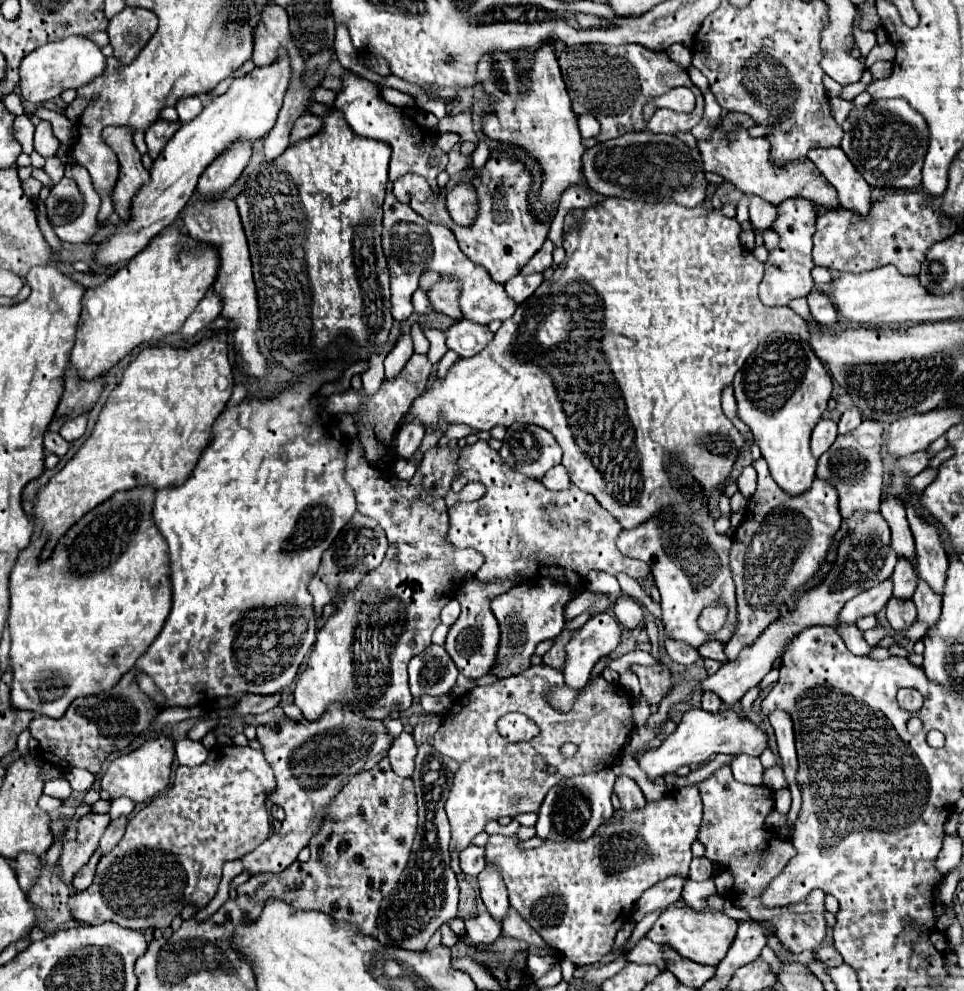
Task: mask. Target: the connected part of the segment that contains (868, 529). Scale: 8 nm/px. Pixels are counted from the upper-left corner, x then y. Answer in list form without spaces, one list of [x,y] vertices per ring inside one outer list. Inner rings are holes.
[[[858,512],[856,516],[850,516],[846,518],[846,526],[848,526],[848,534],[840,540],[838,544],[838,554],[836,554],[836,560],[828,572],[828,576],[818,584],[814,586],[812,590],[804,592],[800,598],[796,598],[794,602],[794,608],[788,612],[788,616],[780,616],[776,618],[760,636],[756,642],[752,642],[750,646],[746,646],[736,660],[730,660],[726,662],[716,674],[708,676],[706,680],[702,682],[696,682],[696,680],[688,680],[688,682],[682,682],[680,686],[674,686],[670,690],[668,696],[664,696],[664,700],[660,702],[660,708],[656,714],[652,714],[646,722],[646,726],[654,726],[654,724],[662,724],[668,716],[668,708],[676,702],[682,702],[686,700],[690,694],[696,692],[696,688],[700,692],[714,692],[722,698],[724,704],[728,706],[734,706],[750,688],[754,688],[756,684],[760,684],[760,680],[772,670],[772,664],[776,658],[780,658],[786,648],[790,646],[790,642],[806,628],[810,626],[832,626],[836,628],[836,632],[842,636],[846,648],[852,652],[852,654],[858,654],[858,656],[868,656],[870,652],[870,646],[866,644],[866,640],[862,638],[862,632],[858,630],[858,626],[854,624],[842,624],[838,620],[840,616],[840,610],[842,606],[852,600],[856,594],[880,584],[882,580],[890,578],[892,572],[894,572],[894,566],[896,566],[896,552],[892,550],[890,546],[890,526],[886,520],[882,520],[882,514],[880,512]]]

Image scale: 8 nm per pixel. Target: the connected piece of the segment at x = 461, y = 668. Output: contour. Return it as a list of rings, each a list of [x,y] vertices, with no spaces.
[[[518,576],[516,582],[480,582],[480,580],[470,580],[462,586],[458,602],[462,606],[462,614],[460,618],[450,626],[450,632],[446,636],[446,652],[450,654],[450,658],[454,660],[456,668],[460,674],[464,674],[466,678],[480,678],[484,674],[490,672],[490,664],[494,664],[494,656],[498,650],[498,622],[492,616],[490,610],[490,602],[492,598],[500,596],[502,590],[500,588],[512,588],[514,584],[520,584],[520,580],[526,580],[526,576]]]

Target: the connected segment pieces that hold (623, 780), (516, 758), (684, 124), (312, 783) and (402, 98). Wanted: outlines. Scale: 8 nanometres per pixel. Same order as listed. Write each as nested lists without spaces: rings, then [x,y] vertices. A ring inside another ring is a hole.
[[[618,776],[616,778],[614,792],[622,802],[622,810],[634,810],[634,808],[644,808],[646,806],[646,798],[644,798],[642,790],[628,776]]]
[[[546,664],[530,666],[518,676],[474,688],[472,692],[460,696],[444,716],[442,728],[434,734],[434,748],[460,762],[460,770],[454,776],[452,790],[446,800],[446,814],[452,826],[450,850],[462,852],[490,820],[498,820],[500,816],[512,818],[518,812],[538,812],[546,792],[558,784],[558,780],[610,768],[622,752],[634,730],[634,714],[632,696],[628,696],[620,684],[610,684],[602,676],[596,678],[594,684],[576,698],[574,708],[568,714],[556,712],[546,702],[544,690],[554,686],[564,686],[560,670]],[[510,712],[526,714],[536,722],[540,734],[530,742],[516,744],[502,738],[496,722]],[[566,742],[578,746],[578,752],[570,758],[560,752]],[[534,756],[542,756],[550,772],[538,770],[534,766]],[[514,796],[518,796],[518,802],[512,802]]]
[[[590,44],[590,46],[566,48],[560,54],[558,62],[562,68],[562,78],[566,82],[568,94],[574,104],[574,112],[592,114],[600,122],[600,134],[596,136],[598,142],[618,138],[632,130],[676,134],[678,130],[692,130],[702,120],[702,114],[704,114],[702,92],[692,84],[688,70],[672,62],[666,56],[666,52],[654,52],[638,44],[626,44],[626,46]],[[676,86],[688,86],[696,94],[696,108],[688,114],[660,108],[654,112],[650,122],[644,122],[642,118],[644,104]]]
[[[330,704],[330,708],[326,708],[326,712],[310,722],[304,716],[300,720],[292,720],[288,716],[278,716],[274,718],[276,728],[270,728],[268,724],[256,724],[256,740],[262,744],[262,752],[268,760],[268,764],[272,766],[274,774],[276,774],[276,790],[268,790],[266,796],[268,800],[272,800],[274,804],[282,806],[286,812],[286,818],[282,822],[280,832],[272,834],[264,844],[260,844],[254,852],[250,852],[250,856],[244,856],[244,870],[248,870],[250,874],[258,874],[258,872],[282,872],[286,870],[300,854],[302,848],[308,846],[310,838],[314,836],[314,832],[320,830],[324,816],[326,816],[326,808],[332,804],[332,800],[338,796],[338,792],[350,782],[352,776],[374,768],[390,750],[394,736],[388,734],[386,724],[382,720],[370,720],[364,718],[360,714],[354,714],[350,704]]]
[[[385,88],[384,90],[382,90],[381,94],[384,100],[394,106],[402,108],[415,106],[414,98],[411,95],[403,93],[397,89]]]

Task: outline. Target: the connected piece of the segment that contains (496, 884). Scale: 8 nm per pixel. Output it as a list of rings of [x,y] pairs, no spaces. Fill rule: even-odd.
[[[488,864],[482,870],[482,874],[478,876],[478,884],[480,884],[480,896],[482,896],[488,912],[494,918],[504,920],[510,904],[508,904],[508,892],[506,892],[500,872],[496,872],[496,868],[492,864]]]

